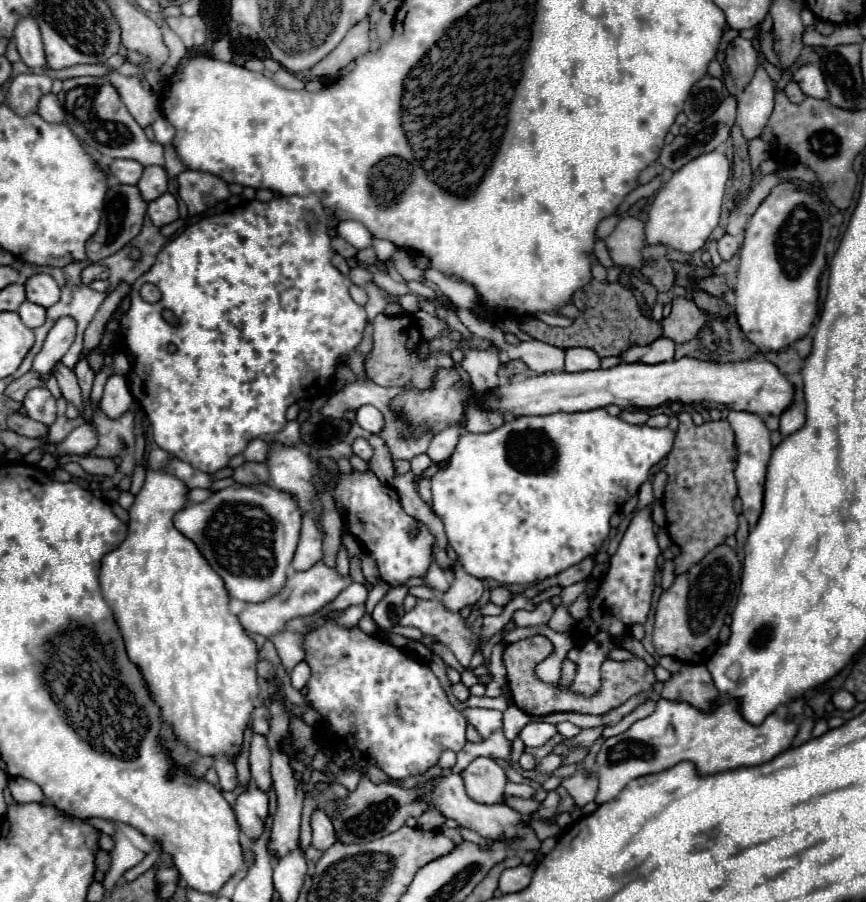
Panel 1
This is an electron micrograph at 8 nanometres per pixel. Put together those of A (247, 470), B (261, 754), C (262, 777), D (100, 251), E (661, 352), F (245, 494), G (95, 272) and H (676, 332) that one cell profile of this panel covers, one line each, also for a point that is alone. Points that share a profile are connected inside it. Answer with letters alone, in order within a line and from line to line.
A
B C
D
E
F
G
H

